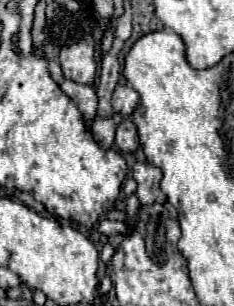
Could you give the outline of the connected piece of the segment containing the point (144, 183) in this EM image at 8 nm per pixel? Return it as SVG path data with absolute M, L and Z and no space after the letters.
M136 162L132 168L132 174L134 174L134 180L138 182L136 196L142 206L164 200L164 194L160 190L160 178L162 178L160 168L152 166L150 162Z

